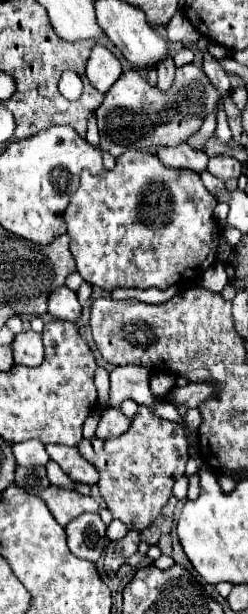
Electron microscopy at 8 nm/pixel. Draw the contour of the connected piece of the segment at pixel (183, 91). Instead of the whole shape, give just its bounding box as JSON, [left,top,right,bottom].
[96,63,218,157]

